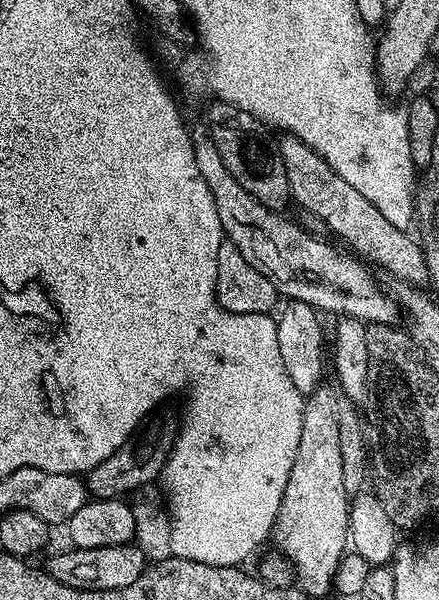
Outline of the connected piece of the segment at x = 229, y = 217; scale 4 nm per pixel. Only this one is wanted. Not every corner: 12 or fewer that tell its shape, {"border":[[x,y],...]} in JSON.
{"border":[[191,130],[220,231],[284,299],[389,326],[366,261],[249,196]]}

